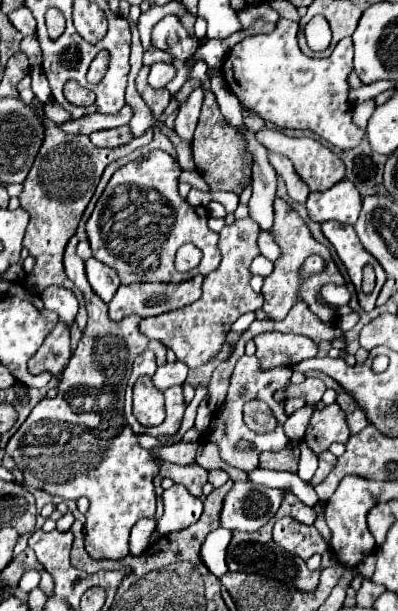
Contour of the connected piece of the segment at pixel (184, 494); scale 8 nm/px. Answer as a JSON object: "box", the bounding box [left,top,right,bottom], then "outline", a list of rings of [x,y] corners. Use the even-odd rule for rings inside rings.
{"box":[155,485,203,535],"outline":[[[181,485],[163,491],[163,505],[163,517],[157,521],[157,529],[155,529],[161,535],[187,529],[201,517],[203,511],[201,501],[193,499],[193,495]]]}

